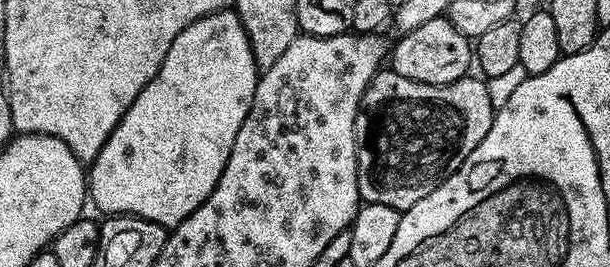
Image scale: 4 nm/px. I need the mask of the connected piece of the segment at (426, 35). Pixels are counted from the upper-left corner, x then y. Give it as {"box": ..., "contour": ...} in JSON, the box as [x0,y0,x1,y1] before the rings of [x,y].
{"box":[390,16,473,84],"contour":[[[444,16],[422,22],[422,26],[403,33],[399,39],[390,48],[390,68],[391,71],[402,74],[402,78],[410,78],[423,84],[449,84],[455,80],[463,80],[473,67],[473,41],[463,36]]]}

